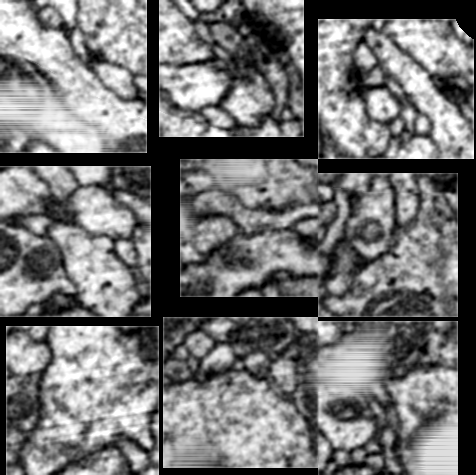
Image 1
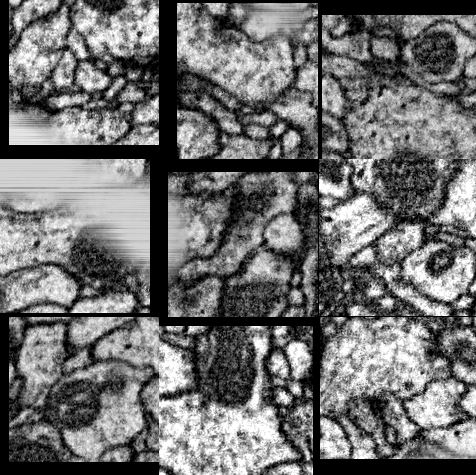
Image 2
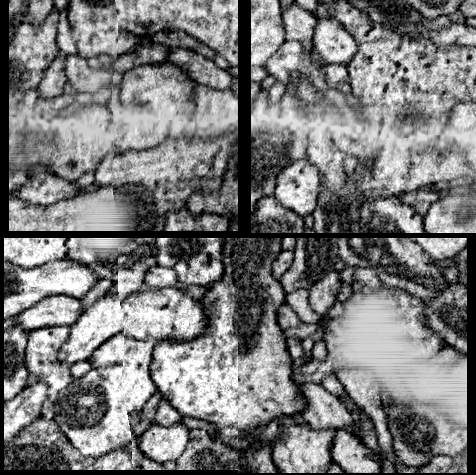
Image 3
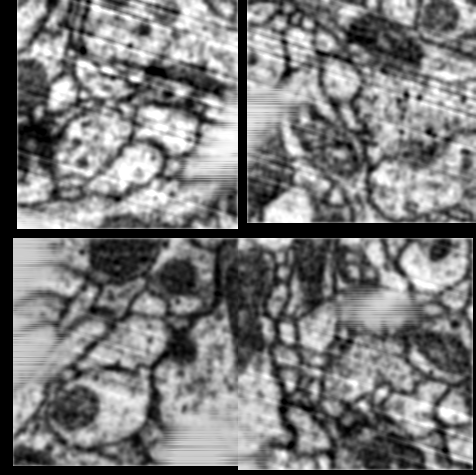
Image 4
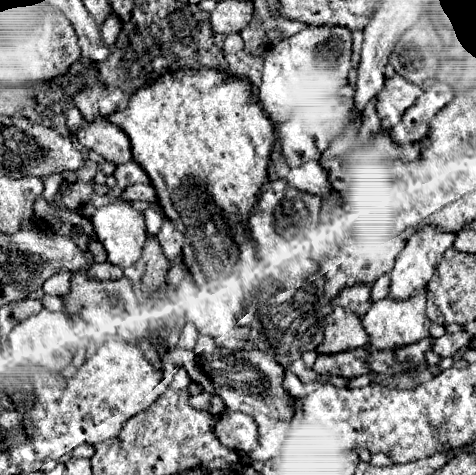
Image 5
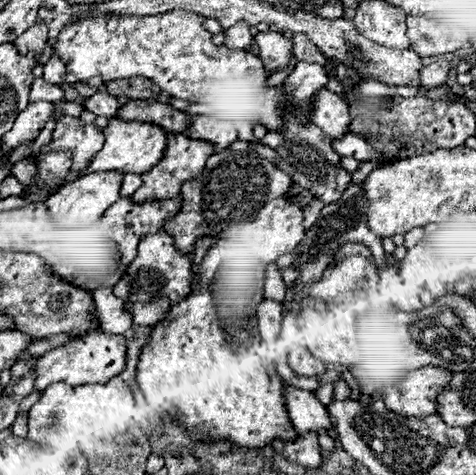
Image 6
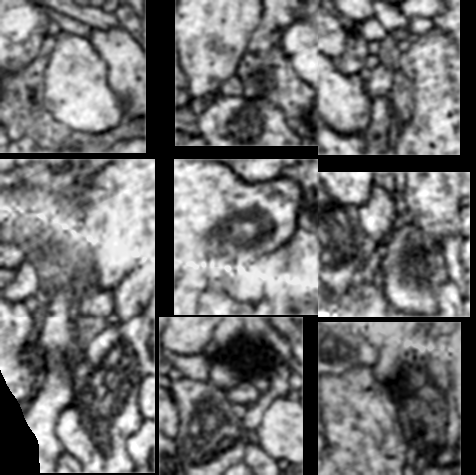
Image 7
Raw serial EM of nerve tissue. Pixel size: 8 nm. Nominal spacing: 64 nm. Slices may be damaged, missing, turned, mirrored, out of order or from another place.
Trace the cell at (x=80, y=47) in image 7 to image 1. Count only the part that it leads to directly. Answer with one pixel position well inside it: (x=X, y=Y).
(x=8, y=270)

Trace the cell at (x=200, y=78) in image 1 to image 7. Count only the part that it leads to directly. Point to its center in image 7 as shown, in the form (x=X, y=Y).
(x=317, y=60)

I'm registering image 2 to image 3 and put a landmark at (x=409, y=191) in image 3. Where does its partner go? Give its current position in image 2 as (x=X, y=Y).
(x=388, y=234)

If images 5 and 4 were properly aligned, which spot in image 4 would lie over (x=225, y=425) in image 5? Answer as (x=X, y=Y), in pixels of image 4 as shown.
(x=352, y=97)

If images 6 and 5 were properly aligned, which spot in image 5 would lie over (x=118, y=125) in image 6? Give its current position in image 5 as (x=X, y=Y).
(x=422, y=332)

